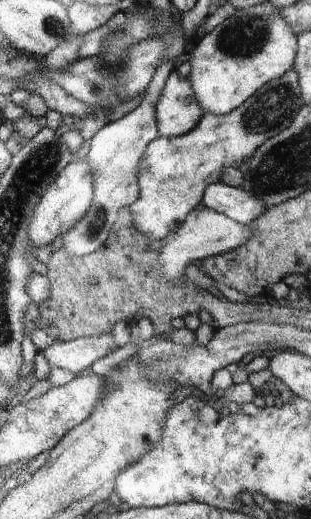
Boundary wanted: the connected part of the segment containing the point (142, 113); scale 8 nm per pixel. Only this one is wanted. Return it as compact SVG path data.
M164 58L159 68L156 68L150 86L143 94L140 104L116 122L107 123L96 131L90 138L90 148L85 160L90 166L94 178L94 196L92 208L84 214L84 218L76 223L74 228L62 235L62 249L68 256L84 256L92 254L105 243L110 234L121 208L129 207L138 200L140 188L137 182L137 171L146 146L155 138L160 137L158 124L156 124L156 106L162 96L162 90L170 73L174 71L172 58Z

